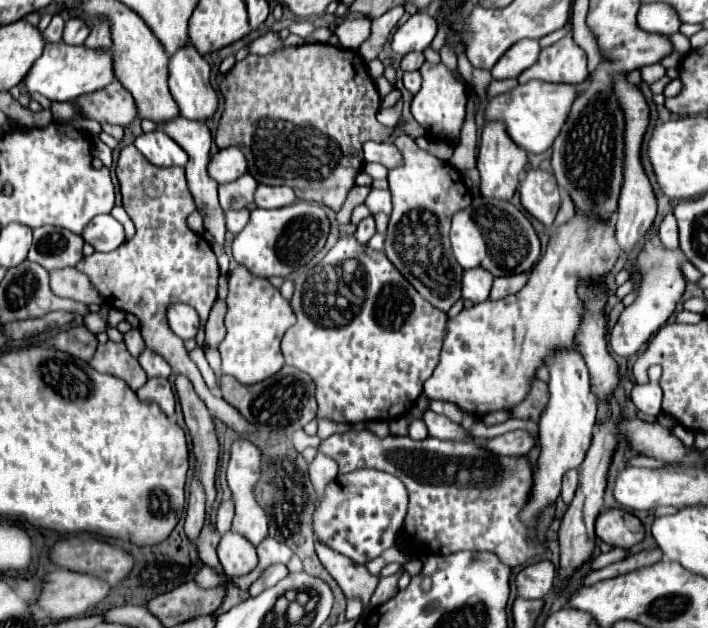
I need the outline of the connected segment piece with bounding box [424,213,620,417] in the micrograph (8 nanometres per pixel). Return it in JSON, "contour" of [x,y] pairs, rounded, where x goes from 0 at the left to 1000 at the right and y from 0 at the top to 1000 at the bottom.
{"contour":[[[811,342],[802,358],[794,358],[788,374],[780,377],[771,403],[754,422],[746,451],[729,470],[718,470],[706,479],[684,479],[664,492],[653,492],[653,498],[641,508],[630,511],[630,533],[621,559],[621,575],[610,594],[610,600],[599,610],[599,626],[607,635],[624,635],[644,642],[650,651],[667,661],[686,661],[692,654],[712,654],[729,642],[734,642],[746,619],[749,604],[754,604],[757,588],[766,581],[771,559],[785,553],[811,553],[811,533],[819,521],[822,486],[814,470],[816,447],[828,447],[828,441],[850,444],[862,435],[870,409],[876,406],[876,393],[867,377],[867,358],[831,349],[828,342]]]}

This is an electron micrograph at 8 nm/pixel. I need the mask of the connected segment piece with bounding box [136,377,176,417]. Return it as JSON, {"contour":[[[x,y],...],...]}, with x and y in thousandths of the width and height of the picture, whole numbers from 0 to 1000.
{"contour":[[[215,600],[206,607],[206,613],[201,613],[195,623],[195,632],[203,639],[203,635],[212,635],[212,639],[220,639],[226,645],[226,651],[237,661],[237,664],[246,664],[246,645],[249,645],[249,635],[246,635],[246,623],[243,623],[243,613],[237,604],[229,604],[229,600]]]}

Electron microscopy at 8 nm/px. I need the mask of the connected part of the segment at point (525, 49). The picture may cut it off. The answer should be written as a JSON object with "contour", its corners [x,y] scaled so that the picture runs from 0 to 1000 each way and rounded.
{"contour":[[[737,62],[737,68],[726,68],[715,88],[695,107],[698,126],[715,126],[715,123],[732,123],[740,110],[751,107],[751,100],[763,88],[763,72],[757,62]]]}

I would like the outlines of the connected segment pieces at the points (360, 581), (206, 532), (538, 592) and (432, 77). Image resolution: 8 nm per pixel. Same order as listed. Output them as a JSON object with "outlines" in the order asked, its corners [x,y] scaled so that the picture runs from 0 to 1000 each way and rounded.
{"outlines":[[[[446,861],[446,884],[460,909],[475,922],[489,951],[508,951],[514,967],[523,967],[523,951],[534,932],[534,919],[525,919],[514,900],[489,890],[489,884],[477,884],[477,877],[466,877],[466,871]]],[[[291,833],[288,842],[285,842],[285,849],[282,849],[282,855],[280,855],[280,861],[277,861],[277,868],[280,868],[282,893],[285,893],[288,900],[297,900],[297,903],[308,906],[308,912],[311,912],[314,903],[311,903],[311,893],[308,893],[308,887],[305,887],[308,858],[311,858],[311,849],[308,849],[308,846],[299,846],[299,842],[294,839],[294,833]]],[[[763,893],[754,900],[740,903],[729,916],[729,935],[732,935],[732,951],[737,954],[766,954],[782,928],[782,900],[777,893]]],[[[599,97],[599,104],[593,107],[593,119],[596,119],[596,139],[593,139],[593,145],[585,151],[582,167],[579,167],[582,186],[585,186],[610,218],[644,231],[644,228],[647,228],[647,215],[650,215],[650,202],[653,202],[653,196],[655,196],[655,186],[658,186],[658,161],[661,161],[658,135],[641,119],[638,110],[630,107],[627,100],[607,100],[607,97]]]]}

